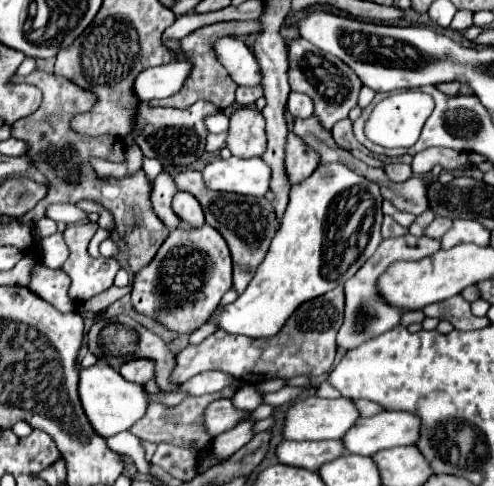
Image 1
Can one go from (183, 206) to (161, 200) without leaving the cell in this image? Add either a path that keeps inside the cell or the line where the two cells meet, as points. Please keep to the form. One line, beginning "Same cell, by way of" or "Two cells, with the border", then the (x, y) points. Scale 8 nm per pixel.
Two cells, with the border (179, 191), (179, 193), (174, 197), (171, 206), (174, 210), (174, 213), (179, 217), (179, 222), (181, 222), (181, 226)

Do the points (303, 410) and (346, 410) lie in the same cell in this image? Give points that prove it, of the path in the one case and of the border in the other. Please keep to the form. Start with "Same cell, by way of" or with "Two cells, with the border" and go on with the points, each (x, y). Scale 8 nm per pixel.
Same cell, by way of (324, 415)

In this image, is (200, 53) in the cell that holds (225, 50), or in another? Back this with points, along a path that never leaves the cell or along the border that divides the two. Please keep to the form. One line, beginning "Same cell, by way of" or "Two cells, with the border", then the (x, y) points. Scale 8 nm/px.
Two cells, with the border (238, 38), (234, 36), (220, 37), (215, 40), (212, 48), (215, 58), (228, 70), (228, 73), (233, 76), (233, 80), (239, 86)

